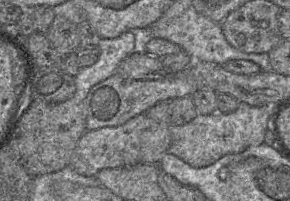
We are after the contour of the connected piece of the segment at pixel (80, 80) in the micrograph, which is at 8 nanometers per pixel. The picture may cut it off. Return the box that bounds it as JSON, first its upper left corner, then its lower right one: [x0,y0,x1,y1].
[74,30,135,100]

